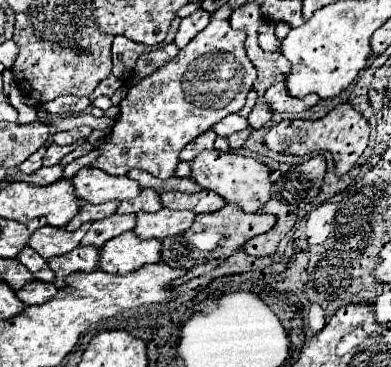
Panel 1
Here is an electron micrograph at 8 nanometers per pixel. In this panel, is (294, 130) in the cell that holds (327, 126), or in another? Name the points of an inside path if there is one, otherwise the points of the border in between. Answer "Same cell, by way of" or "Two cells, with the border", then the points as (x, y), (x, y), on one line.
Same cell, by way of (298, 134)

